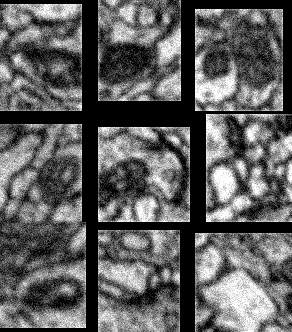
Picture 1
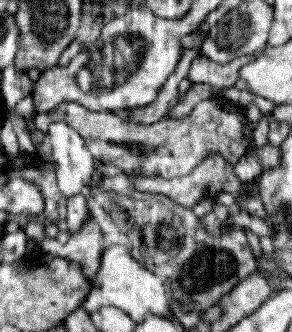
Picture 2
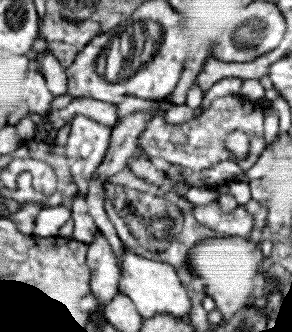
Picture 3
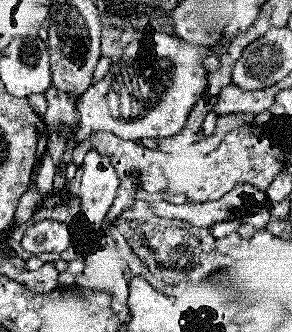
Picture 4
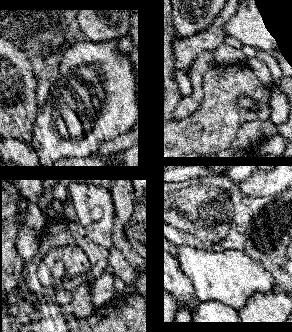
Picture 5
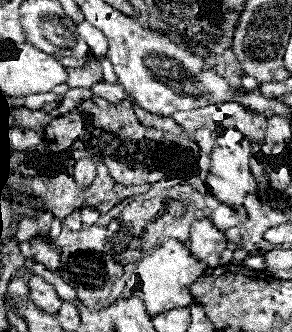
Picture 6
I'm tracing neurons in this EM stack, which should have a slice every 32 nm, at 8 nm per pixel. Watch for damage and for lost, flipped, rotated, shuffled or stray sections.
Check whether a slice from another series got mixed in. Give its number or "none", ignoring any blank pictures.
none

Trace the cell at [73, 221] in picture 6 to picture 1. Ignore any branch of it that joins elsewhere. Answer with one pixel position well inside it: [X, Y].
[148, 18]

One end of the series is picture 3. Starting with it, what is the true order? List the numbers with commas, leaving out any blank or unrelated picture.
3, 5, 4, 2, 6, 1

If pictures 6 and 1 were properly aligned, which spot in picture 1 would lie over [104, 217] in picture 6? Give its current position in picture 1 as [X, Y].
[109, 12]

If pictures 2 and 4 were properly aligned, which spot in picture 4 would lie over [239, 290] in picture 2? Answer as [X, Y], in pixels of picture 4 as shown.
[260, 307]

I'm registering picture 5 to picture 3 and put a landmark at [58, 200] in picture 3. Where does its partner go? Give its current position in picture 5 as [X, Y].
[98, 270]

